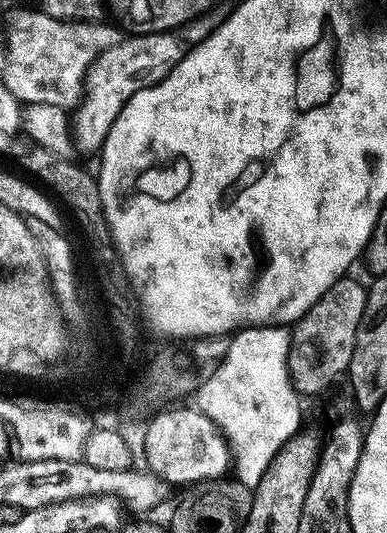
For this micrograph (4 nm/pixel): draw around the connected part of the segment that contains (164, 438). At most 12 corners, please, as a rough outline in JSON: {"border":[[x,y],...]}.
{"border":[[195,406],[147,420],[142,459],[166,483],[216,481],[228,441]]}

